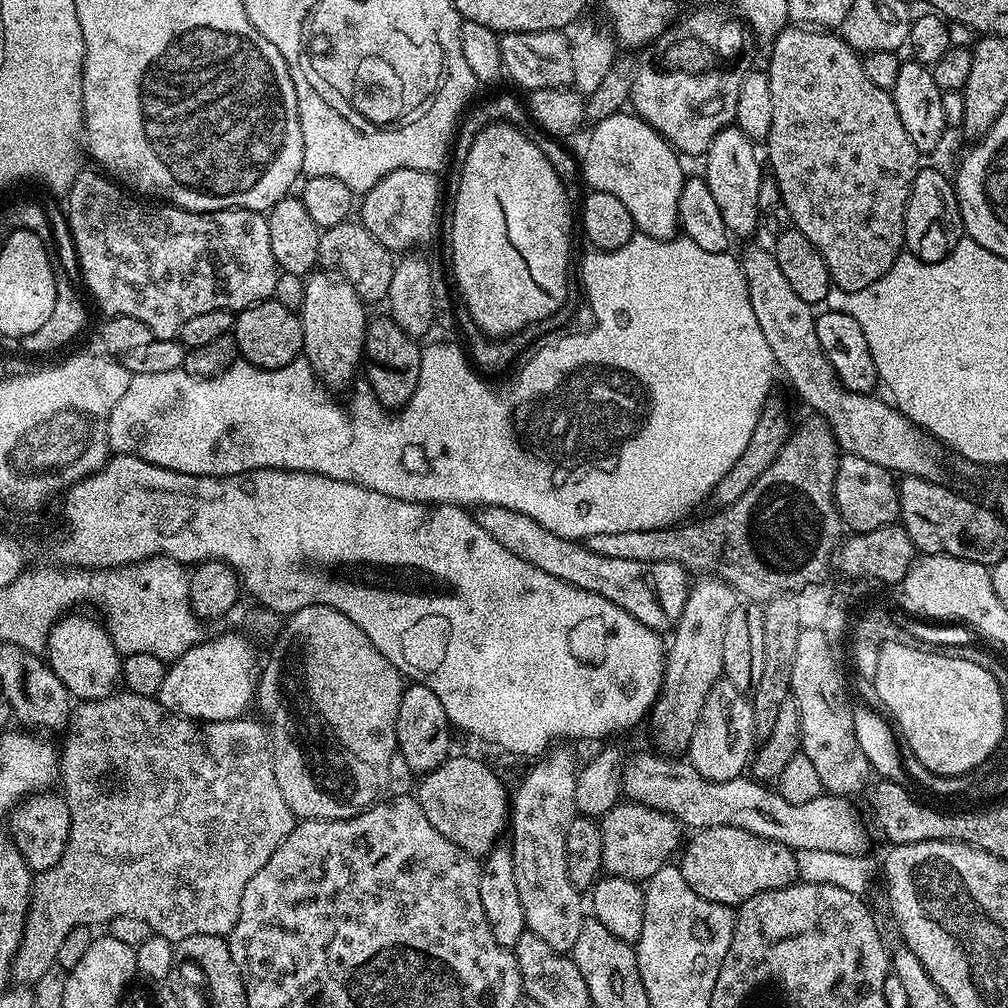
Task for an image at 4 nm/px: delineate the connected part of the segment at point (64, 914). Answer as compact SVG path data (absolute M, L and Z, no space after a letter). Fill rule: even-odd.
M127 690L117 691L100 700L85 700L71 709L70 719L66 724L68 733L64 736L64 748L62 744L59 749L60 774L62 785L64 784L62 795L70 810L68 845L57 864L50 866L45 872L35 873L22 942L12 960L10 976L16 984L33 986L38 982L38 978L42 977L50 965L57 963L56 955L70 930L93 926L92 924L104 926L116 916L144 919L155 935L164 936L173 942L185 940L194 934L227 937L240 913L242 890L246 890L246 882L250 882L250 878L254 878L254 874L258 874L258 870L262 870L262 866L270 862L270 854L278 850L278 846L294 831L298 823L290 806L286 806L286 798L282 798L282 790L278 790L278 778L274 778L272 742L268 729L259 719L248 719L189 720L186 716L169 712L159 699L140 696Z

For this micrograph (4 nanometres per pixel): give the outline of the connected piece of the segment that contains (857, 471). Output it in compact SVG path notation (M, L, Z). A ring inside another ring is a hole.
M844 454L837 459L832 497L841 521L856 534L895 525L900 514L900 490L893 473L874 462L866 462L866 458Z

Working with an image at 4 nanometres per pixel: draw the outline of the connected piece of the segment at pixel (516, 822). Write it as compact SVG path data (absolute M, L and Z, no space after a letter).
M553 747L547 754L541 755L533 763L537 764L525 774L524 781L517 786L516 792L514 788L514 795L510 800L510 847L514 862L514 882L518 882L518 898L522 898L527 931L538 934L538 938L542 938L542 942L546 942L546 946L556 952L568 954L571 953L574 942L578 942L586 912L580 909L582 892L574 886L574 882L570 882L566 862L566 830L570 830L570 822L578 814L574 802L578 763L576 764L575 758L566 749L560 747Z

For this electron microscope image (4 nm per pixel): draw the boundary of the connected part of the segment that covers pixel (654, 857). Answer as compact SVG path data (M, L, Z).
M617 802L599 821L602 834L603 871L610 876L646 882L669 863L672 851L682 844L682 825L675 816L648 804Z

